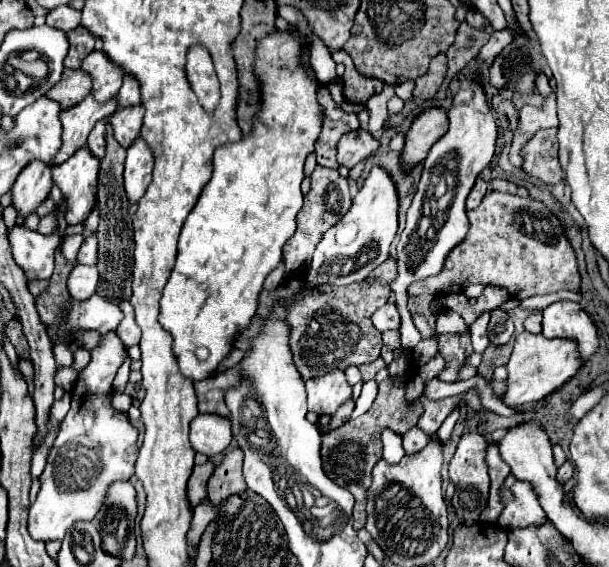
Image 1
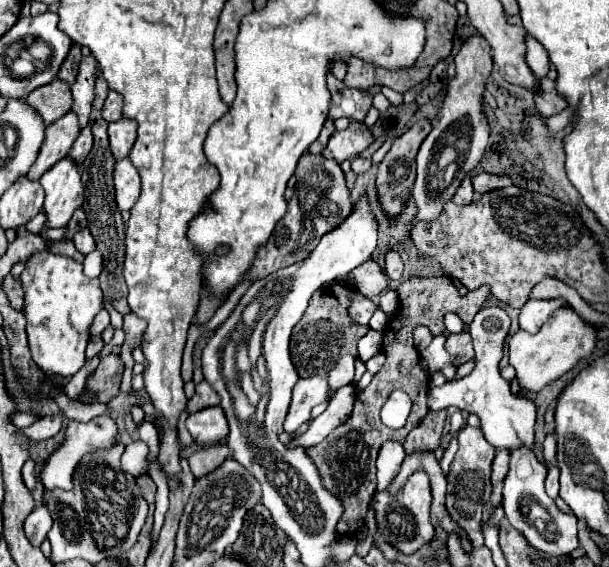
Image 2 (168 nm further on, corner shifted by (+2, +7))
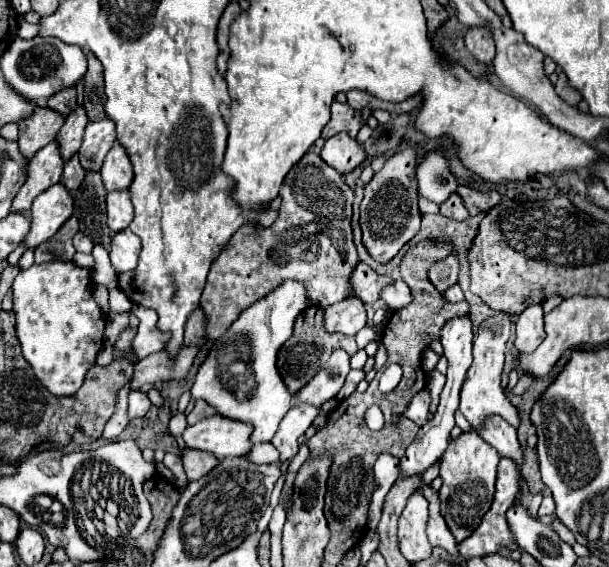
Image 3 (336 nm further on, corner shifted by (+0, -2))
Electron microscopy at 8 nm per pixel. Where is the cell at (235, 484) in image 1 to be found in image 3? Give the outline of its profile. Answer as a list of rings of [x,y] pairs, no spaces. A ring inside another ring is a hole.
[[[190,448],[184,450],[182,462],[184,462],[184,472],[190,482],[200,480],[202,476],[206,476],[210,470],[214,470],[220,464],[220,460],[214,454],[202,452],[202,450],[190,450]]]

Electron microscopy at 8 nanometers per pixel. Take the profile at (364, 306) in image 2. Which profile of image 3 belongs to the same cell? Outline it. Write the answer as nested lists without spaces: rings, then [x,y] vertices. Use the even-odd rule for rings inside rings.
[[[348,298],[338,304],[324,308],[326,312],[326,330],[342,332],[348,336],[358,334],[366,326],[366,308],[358,298]]]

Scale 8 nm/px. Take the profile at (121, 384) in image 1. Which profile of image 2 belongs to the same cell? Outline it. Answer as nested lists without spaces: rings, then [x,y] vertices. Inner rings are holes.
[[[36,253],[26,261],[26,269],[20,275],[24,289],[24,317],[28,347],[34,363],[48,375],[70,377],[86,361],[84,351],[90,339],[90,325],[94,315],[102,309],[102,291],[98,279],[90,279],[82,273],[82,263],[70,257],[56,257],[50,253]]]

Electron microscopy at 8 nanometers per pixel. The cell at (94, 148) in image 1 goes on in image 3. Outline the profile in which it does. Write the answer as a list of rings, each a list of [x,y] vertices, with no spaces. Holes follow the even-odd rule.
[[[74,154],[74,156],[64,164],[62,184],[64,184],[70,192],[74,192],[74,190],[78,190],[78,186],[82,184],[82,180],[84,180],[84,168],[82,168],[82,164],[80,164],[80,160],[78,160],[78,154]]]

